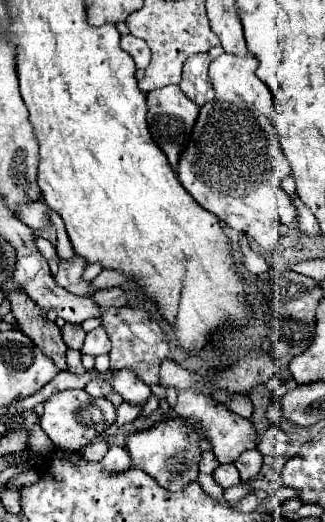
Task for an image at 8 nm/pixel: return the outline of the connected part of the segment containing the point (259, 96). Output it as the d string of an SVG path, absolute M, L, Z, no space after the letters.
M224 52L212 60L210 82L216 90L216 96L214 100L210 100L200 108L200 116L192 132L190 148L186 148L186 156L182 156L182 164L178 164L178 178L202 208L216 214L226 226L250 234L264 250L270 252L280 248L280 242L282 242L274 190L282 184L284 176L290 174L290 164L282 156L282 148L274 138L272 92L254 74L256 68L258 68L258 60L250 52L246 56Z

